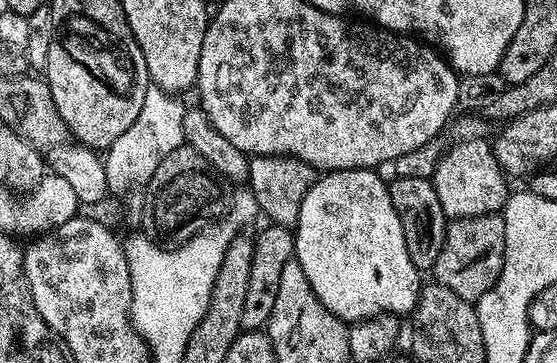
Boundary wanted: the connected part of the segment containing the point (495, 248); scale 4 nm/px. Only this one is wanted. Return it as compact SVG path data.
M500 213L474 218L454 218L446 225L445 243L431 274L455 296L476 303L499 280L505 259L505 220Z

